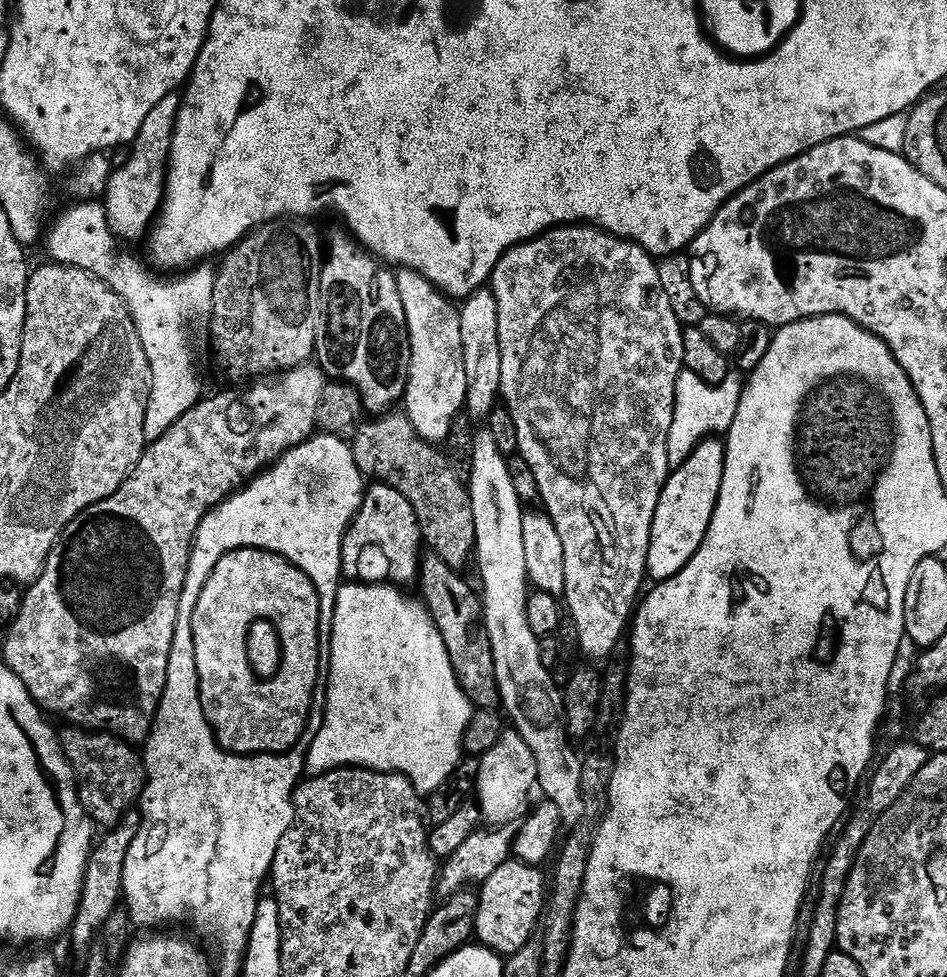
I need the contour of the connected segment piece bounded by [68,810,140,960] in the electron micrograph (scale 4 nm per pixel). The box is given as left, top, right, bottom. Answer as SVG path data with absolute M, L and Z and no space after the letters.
M131 811L115 828L107 831L104 838L95 843L92 854L87 862L84 875L83 892L80 895L79 909L76 911L75 921L69 929L69 937L72 936L72 950L82 959L85 959L93 949L94 938L99 937L103 931L107 918L110 918L114 910L119 907L123 897L122 870L125 869L126 854L137 837L140 829L140 815L137 811Z

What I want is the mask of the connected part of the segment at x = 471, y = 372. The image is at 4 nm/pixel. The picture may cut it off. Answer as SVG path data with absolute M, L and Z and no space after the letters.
M491 287L479 288L475 294L467 297L460 308L462 322L462 354L466 362L466 412L473 421L487 421L488 415L498 406L502 386L502 346L498 342L498 302Z

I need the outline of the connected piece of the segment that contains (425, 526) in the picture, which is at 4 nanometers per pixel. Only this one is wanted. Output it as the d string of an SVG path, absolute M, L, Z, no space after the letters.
M400 410L365 419L350 443L354 462L365 478L398 490L398 494L414 506L423 543L432 547L429 548L431 555L442 558L446 566L457 570L469 566L475 550L470 494L465 484L458 482L447 455L437 445L420 437Z

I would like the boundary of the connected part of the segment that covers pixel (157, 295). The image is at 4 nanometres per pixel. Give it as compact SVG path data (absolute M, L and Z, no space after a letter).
M76 202L72 205L73 208L66 209L53 222L52 229L47 229L46 242L48 238L48 252L52 255L49 257L57 264L80 268L106 282L106 286L110 286L128 307L152 371L152 393L146 410L144 439L148 442L157 440L201 399L200 382L192 365L188 327L199 312L208 314L212 311L216 268L211 263L201 262L183 274L165 278L149 270L143 259L135 260L120 252L121 245L112 235L103 203Z

